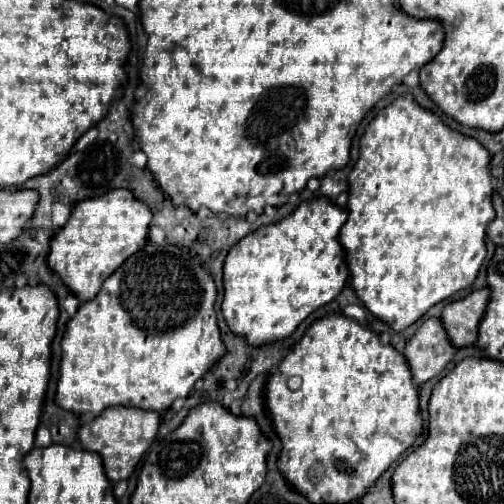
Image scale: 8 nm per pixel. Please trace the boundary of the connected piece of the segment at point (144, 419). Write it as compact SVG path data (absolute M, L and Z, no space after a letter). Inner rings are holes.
M113 406L113 408L103 410L91 422L83 424L79 428L79 440L85 450L101 454L107 478L111 482L119 482L119 480L127 480L135 472L135 468L141 462L141 458L145 456L147 448L153 444L161 422L163 420L161 420L159 412L145 412L139 408Z

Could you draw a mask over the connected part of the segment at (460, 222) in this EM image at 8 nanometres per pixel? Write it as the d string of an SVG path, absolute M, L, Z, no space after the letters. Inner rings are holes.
M411 94L395 98L367 126L365 136L361 138L359 160L357 160L353 172L349 174L349 206L347 206L349 218L347 218L345 226L339 232L339 240L341 240L343 248L347 250L347 264L349 264L351 284L353 284L357 296L361 298L361 302L367 306L369 312L373 312L377 318L385 320L395 332L403 332L413 322L417 322L429 308L433 308L437 302L447 300L455 292L469 288L475 282L475 278L479 276L479 268L481 268L481 264L483 264L483 260L487 256L485 230L489 226L489 220L495 218L495 210L493 210L493 204L491 204L495 188L493 188L489 162L491 162L491 156L489 156L487 148L481 142L477 142L475 138L463 136L461 132L445 126L435 112L419 106Z

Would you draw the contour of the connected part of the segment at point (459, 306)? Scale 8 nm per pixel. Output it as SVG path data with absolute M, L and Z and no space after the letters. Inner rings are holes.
M483 288L443 308L441 320L445 324L445 330L449 332L449 340L453 340L457 348L471 346L477 340L479 322L485 316L489 298L491 298L491 290Z

